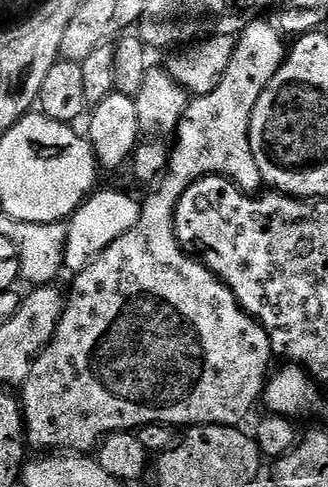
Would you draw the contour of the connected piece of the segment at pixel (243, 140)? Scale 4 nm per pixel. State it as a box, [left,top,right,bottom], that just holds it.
[20,20,288,452]

